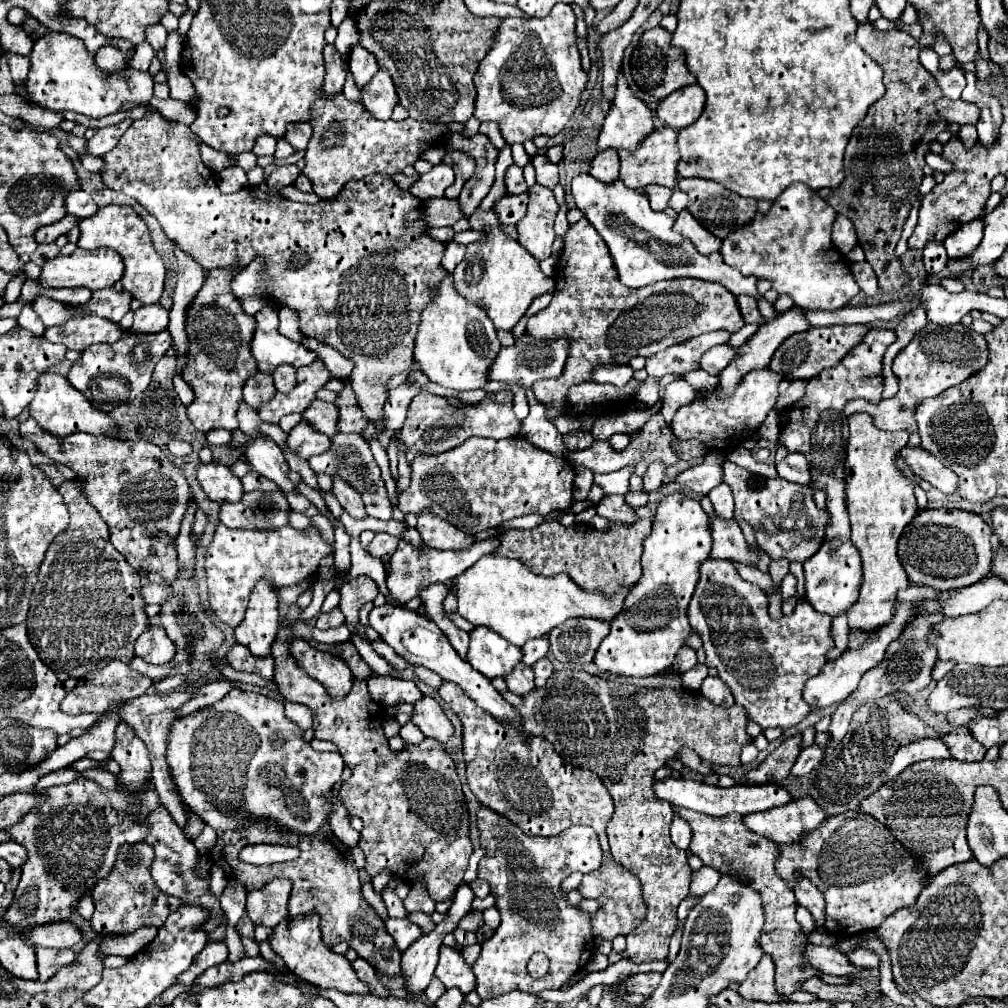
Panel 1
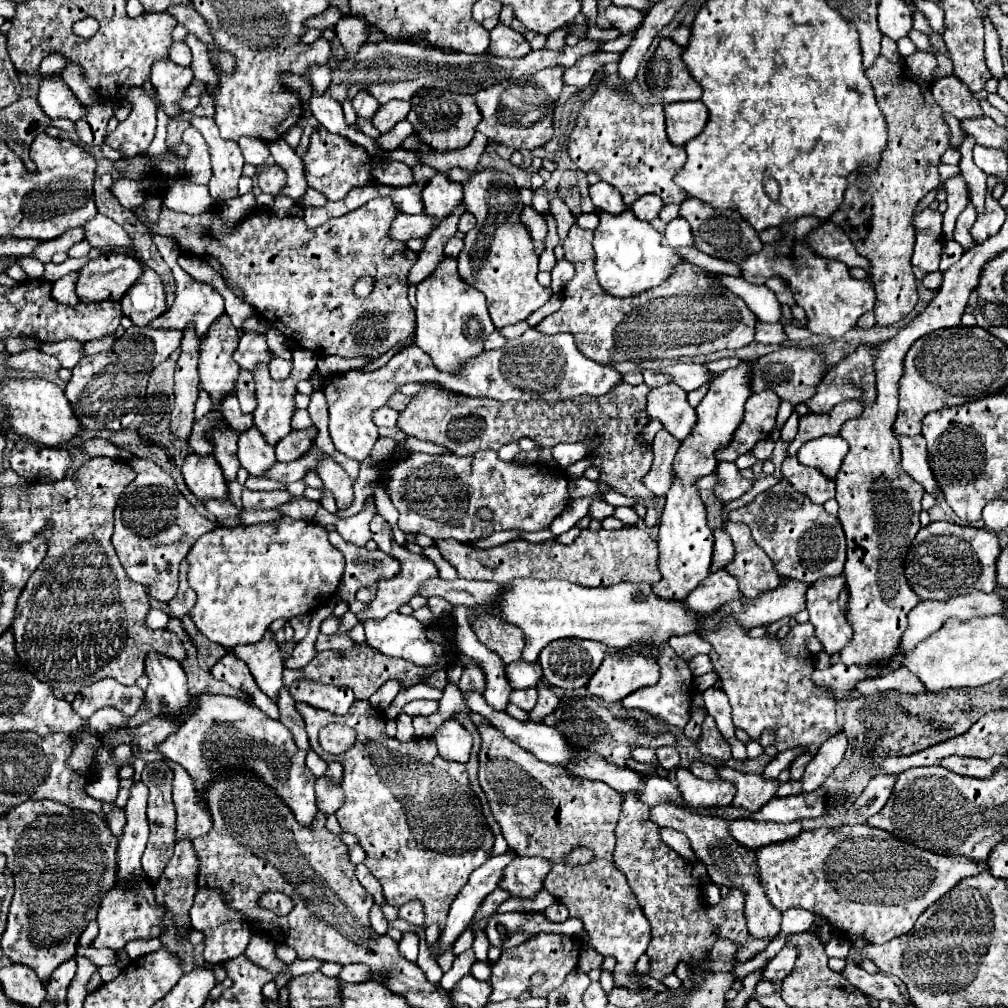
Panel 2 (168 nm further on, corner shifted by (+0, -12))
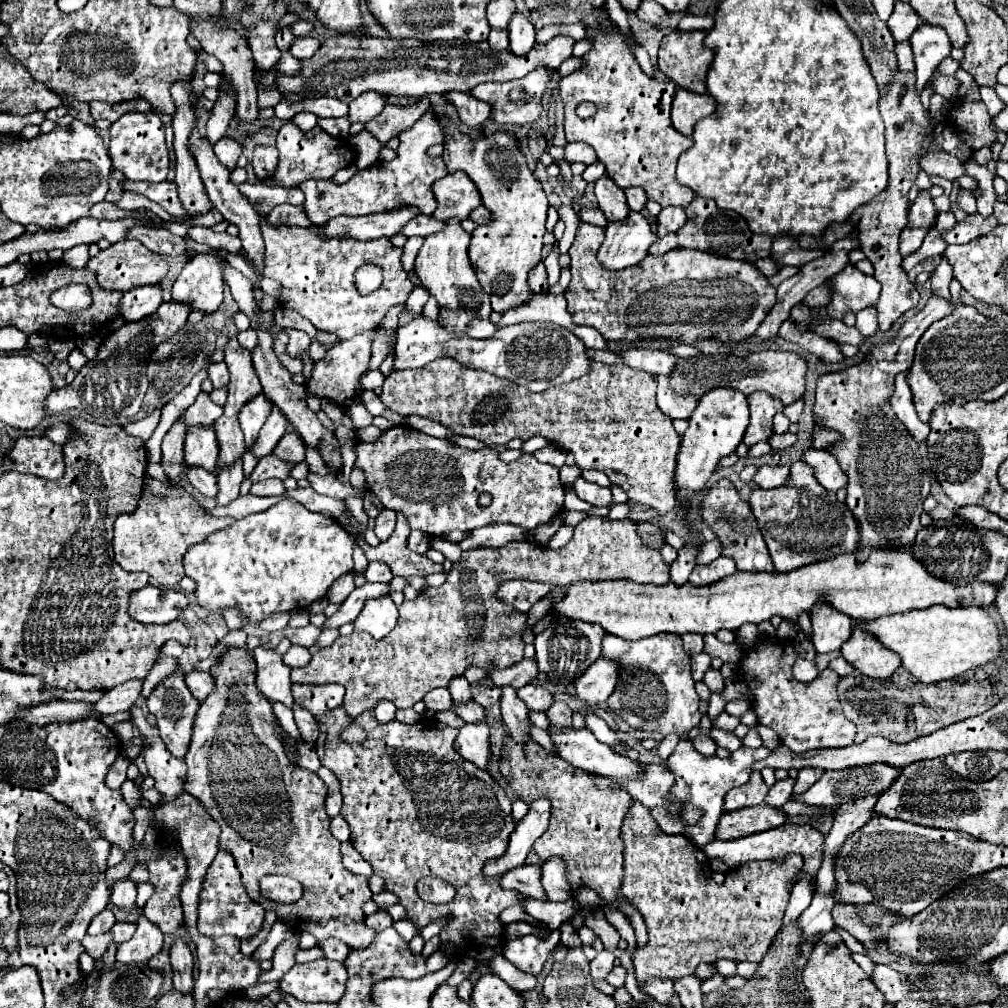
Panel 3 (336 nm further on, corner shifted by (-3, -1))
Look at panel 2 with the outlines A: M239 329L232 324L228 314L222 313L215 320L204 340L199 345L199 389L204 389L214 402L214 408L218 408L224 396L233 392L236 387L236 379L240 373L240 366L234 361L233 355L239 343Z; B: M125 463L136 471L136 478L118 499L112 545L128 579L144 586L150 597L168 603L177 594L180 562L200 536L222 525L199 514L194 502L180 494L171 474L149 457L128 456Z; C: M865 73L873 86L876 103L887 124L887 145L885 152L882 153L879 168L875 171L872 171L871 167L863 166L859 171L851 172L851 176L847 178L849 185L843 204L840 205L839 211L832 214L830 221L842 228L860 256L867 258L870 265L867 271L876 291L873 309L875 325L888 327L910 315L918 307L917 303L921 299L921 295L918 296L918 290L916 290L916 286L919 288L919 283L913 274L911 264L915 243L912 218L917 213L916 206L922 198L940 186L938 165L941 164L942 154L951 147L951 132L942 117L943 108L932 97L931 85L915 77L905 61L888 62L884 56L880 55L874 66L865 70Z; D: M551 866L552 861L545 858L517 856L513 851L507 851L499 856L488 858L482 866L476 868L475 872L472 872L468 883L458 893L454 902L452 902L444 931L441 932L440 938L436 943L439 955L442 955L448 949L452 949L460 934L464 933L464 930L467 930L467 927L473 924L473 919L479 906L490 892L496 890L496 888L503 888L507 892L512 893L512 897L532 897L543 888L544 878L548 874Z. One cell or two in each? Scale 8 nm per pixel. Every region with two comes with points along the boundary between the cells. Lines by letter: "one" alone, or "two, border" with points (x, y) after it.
A: one
B: one
C: one
D: two, border (517, 856), (503, 870), (499, 887)

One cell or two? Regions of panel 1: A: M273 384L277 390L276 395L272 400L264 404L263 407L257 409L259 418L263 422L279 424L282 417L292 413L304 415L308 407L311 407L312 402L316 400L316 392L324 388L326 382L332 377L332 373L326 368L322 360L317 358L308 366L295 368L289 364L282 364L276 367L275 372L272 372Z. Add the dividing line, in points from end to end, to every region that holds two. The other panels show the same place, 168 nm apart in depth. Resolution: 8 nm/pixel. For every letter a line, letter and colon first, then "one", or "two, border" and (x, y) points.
A: two, border (297, 369), (294, 387), (287, 392), (277, 391)

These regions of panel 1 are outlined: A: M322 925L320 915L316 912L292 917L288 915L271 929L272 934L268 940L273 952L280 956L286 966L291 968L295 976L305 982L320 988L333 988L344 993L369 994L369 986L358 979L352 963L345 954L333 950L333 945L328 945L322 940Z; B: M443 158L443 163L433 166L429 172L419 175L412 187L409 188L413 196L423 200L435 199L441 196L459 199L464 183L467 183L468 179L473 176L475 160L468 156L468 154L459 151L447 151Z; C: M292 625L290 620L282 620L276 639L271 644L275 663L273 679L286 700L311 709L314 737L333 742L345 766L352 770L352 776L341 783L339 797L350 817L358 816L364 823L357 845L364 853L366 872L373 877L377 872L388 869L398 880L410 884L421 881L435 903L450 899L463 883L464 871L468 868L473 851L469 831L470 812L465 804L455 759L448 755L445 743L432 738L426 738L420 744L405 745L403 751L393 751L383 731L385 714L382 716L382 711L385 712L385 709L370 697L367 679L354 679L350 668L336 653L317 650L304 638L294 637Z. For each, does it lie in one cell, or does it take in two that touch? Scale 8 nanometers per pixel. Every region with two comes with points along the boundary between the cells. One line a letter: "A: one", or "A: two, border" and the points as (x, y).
A: one
B: two, border (442, 163), (448, 165), (454, 175), (452, 183), (443, 192), (444, 195)
C: two, border (294, 637), (290, 649), (295, 661), (329, 693), (343, 695), (354, 679)

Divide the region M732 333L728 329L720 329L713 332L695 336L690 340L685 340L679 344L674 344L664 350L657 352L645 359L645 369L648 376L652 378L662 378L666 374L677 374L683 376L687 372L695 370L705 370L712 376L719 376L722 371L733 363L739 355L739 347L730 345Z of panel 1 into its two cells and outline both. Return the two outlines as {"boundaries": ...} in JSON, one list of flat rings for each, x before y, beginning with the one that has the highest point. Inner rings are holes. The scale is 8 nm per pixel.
{"boundaries":[[[720,329,674,344,646,358,646,372,648,376,659,379,666,374,683,376,699,370,702,355,716,345,729,343,731,336,728,329]],[[723,343,708,349,701,358,701,370,705,370,712,376,719,376,722,371,733,363,739,355,739,347,733,347,730,343]]]}

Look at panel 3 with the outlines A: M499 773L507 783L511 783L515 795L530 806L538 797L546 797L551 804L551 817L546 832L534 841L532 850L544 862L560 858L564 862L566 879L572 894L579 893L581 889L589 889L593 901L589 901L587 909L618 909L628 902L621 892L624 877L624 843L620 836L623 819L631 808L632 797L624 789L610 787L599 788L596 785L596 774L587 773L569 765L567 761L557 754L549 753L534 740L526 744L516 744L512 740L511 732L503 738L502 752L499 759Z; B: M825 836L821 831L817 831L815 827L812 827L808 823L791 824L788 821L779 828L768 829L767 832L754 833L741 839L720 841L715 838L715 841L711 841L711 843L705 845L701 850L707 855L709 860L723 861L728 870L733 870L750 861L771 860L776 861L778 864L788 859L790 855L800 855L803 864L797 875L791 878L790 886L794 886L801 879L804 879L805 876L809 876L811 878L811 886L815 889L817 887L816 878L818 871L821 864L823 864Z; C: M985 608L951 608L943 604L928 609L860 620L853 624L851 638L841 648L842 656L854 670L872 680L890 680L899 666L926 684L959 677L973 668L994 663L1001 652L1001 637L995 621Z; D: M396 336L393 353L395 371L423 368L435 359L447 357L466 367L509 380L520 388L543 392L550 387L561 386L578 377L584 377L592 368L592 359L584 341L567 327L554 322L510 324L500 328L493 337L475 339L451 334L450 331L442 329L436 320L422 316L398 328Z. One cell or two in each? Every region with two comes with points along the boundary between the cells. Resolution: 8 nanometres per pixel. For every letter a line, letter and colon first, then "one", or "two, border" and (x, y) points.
A: one
B: one
C: two, border (859, 622), (861, 628), (870, 632), (885, 647), (893, 651), (899, 657), (902, 665)
D: one

